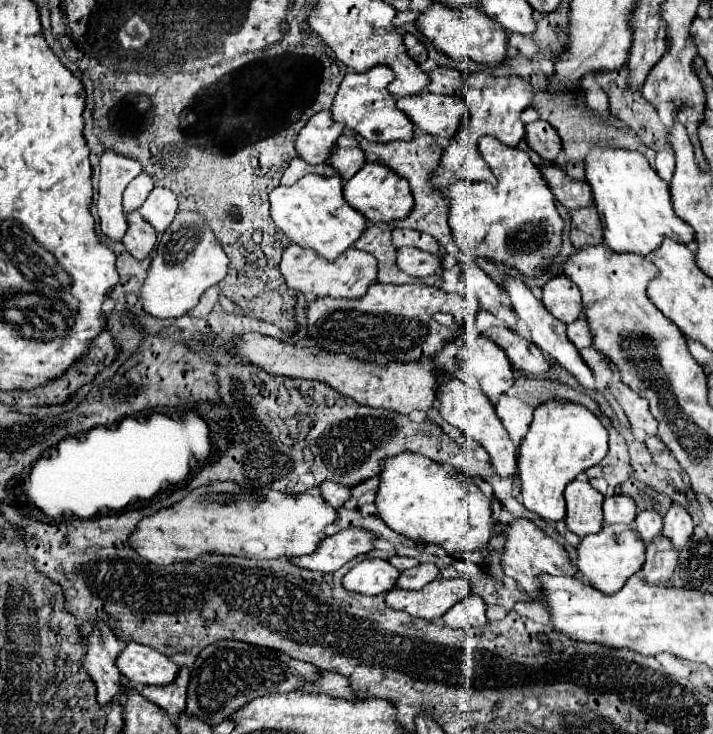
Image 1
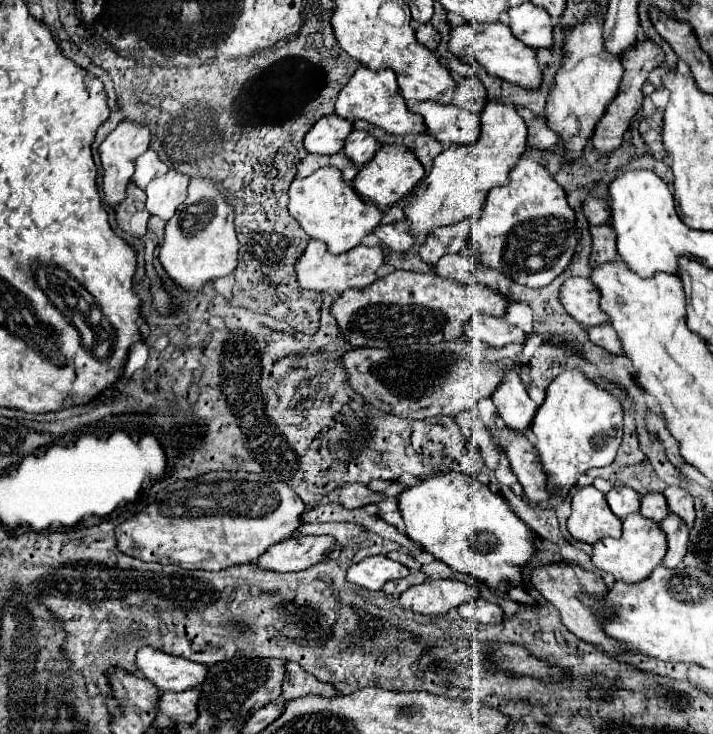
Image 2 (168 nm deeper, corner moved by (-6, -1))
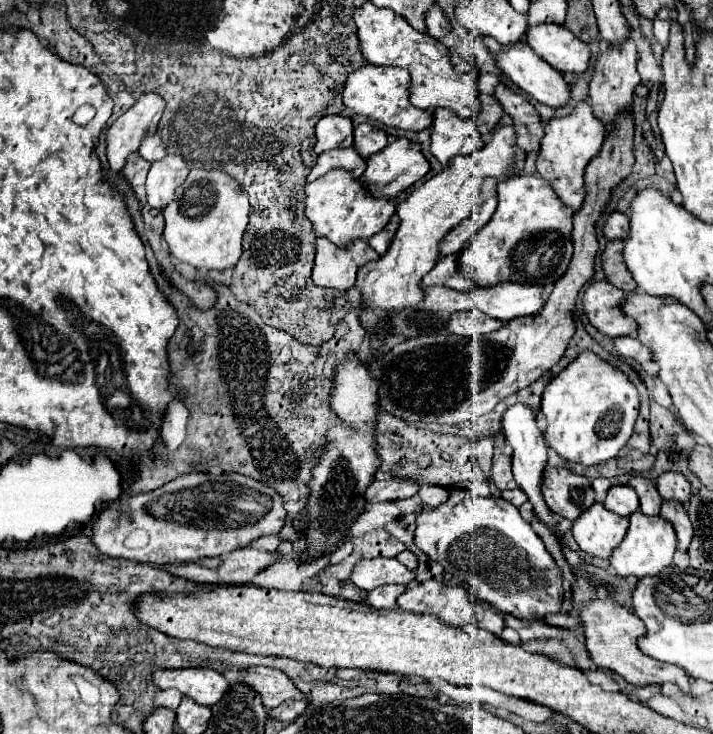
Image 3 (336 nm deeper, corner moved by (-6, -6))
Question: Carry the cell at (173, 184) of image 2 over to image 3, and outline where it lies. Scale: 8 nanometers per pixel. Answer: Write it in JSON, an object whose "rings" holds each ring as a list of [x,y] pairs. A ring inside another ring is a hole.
{"rings":[[[165,156],[161,162],[155,162],[145,182],[149,206],[163,210],[171,202],[175,188],[187,178],[187,172],[189,168],[185,162],[181,162],[181,156]]]}

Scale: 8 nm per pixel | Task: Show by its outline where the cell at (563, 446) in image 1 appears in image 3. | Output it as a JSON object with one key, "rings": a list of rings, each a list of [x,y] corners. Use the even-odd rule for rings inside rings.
{"rings":[[[581,352],[547,384],[541,414],[547,418],[547,446],[563,460],[593,466],[615,458],[627,444],[639,414],[639,394],[623,372],[593,352]]]}

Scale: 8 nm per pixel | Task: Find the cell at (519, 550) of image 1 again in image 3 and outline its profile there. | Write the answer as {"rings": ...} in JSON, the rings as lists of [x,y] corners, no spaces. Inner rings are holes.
{"rings":[[[611,596],[595,598],[581,604],[579,618],[585,630],[585,648],[601,670],[611,670],[635,686],[673,682],[683,692],[689,692],[689,676],[685,674],[685,670],[673,664],[663,664],[659,660],[653,660],[639,650],[637,638],[645,634],[643,622],[635,614],[631,614],[625,606],[617,606],[617,602]]]}

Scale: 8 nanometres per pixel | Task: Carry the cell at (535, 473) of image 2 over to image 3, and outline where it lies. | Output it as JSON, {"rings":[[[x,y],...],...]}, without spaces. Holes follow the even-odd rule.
{"rings":[[[545,466],[541,494],[551,512],[575,520],[595,502],[595,492],[585,476],[573,474],[563,466]]]}

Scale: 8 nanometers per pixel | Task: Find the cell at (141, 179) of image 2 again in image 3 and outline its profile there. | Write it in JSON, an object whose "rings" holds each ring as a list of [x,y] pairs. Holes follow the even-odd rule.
{"rings":[[[157,134],[153,136],[145,136],[139,148],[139,156],[143,156],[143,160],[147,160],[149,164],[153,164],[155,160],[163,160],[163,156],[167,156],[163,142],[159,140]]]}

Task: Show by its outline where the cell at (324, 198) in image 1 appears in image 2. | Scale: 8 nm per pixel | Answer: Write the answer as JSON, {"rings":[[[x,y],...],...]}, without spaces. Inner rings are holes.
{"rings":[[[323,167],[317,169],[313,175],[305,179],[295,179],[289,189],[289,213],[299,221],[299,225],[305,229],[305,233],[313,239],[321,239],[327,243],[329,251],[339,255],[363,241],[365,235],[369,235],[383,217],[383,211],[363,201],[355,189],[343,181],[341,171],[337,167]]]}

